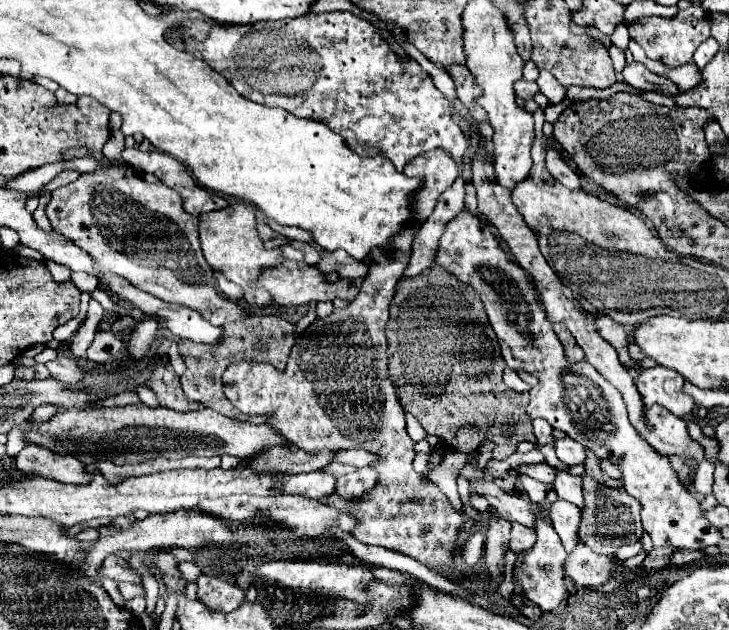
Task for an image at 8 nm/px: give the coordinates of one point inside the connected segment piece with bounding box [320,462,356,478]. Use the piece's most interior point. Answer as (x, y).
(333, 468)

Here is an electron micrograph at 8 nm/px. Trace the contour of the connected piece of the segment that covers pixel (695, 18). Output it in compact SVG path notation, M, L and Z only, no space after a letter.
M693 4L687 10L679 10L675 18L661 18L661 16L639 18L629 26L629 34L645 48L651 60L659 60L669 68L677 68L677 66L689 64L695 48L705 38L709 38L709 14L701 6Z

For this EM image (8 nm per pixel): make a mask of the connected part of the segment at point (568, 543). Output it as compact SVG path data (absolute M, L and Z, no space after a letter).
M557 500L549 508L549 518L553 522L553 528L557 530L559 538L563 540L563 546L567 552L571 552L579 544L577 526L581 520L581 510L575 504L569 504L567 500Z

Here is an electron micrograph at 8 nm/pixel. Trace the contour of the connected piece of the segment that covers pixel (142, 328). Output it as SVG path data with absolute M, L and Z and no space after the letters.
M143 320L143 322L137 324L135 332L131 334L131 342L129 342L131 344L131 356L135 360L139 360L147 354L147 348L149 348L151 340L155 338L157 328L159 328L157 320Z

